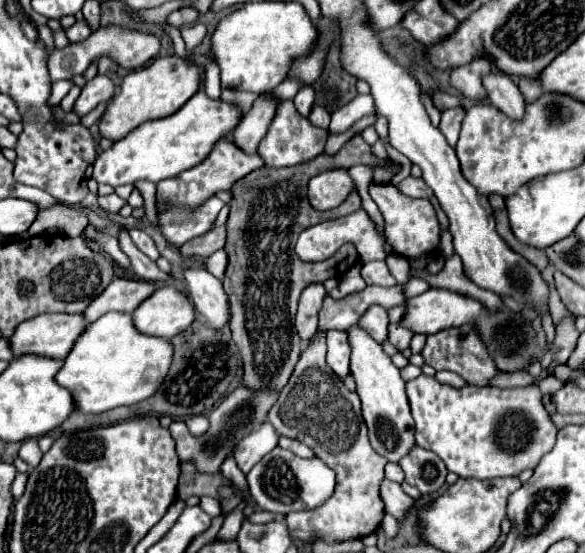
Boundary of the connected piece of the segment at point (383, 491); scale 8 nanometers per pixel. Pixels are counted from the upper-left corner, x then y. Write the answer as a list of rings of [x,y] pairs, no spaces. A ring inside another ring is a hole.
[[[386,478],[380,484],[380,496],[384,500],[384,508],[398,520],[402,520],[406,510],[414,504],[414,500],[400,488],[400,484]]]

